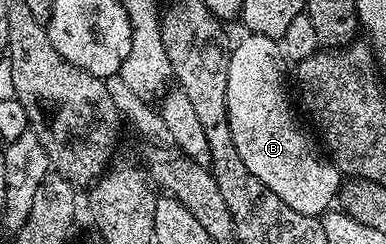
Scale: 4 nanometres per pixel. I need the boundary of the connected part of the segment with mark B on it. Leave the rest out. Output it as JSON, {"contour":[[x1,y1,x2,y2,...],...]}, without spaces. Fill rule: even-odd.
{"contour":[[255,35,245,36,235,45,234,51,229,52,230,64,228,73,228,89,226,90,226,107,232,120,234,144,238,146,240,157,252,175,272,189,278,197,283,199,292,209,305,215,321,217,331,210,340,186,340,172,333,162,321,150,314,148,314,143,298,128,298,119,290,108,290,99,286,96,286,79,282,76,282,67,278,64,280,47,275,40]]}

